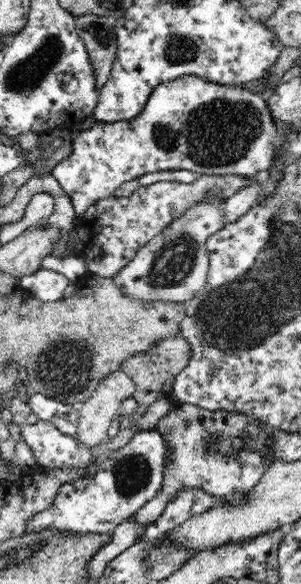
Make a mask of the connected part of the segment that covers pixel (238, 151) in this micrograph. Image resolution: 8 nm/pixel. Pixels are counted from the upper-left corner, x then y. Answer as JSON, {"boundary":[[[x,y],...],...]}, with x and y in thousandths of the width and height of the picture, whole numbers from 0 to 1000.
{"boundary":[[[611,128],[528,144],[505,154],[485,183],[452,204],[372,211],[329,207],[286,223],[239,223],[223,235],[239,264],[173,288],[169,298],[233,334],[252,370],[306,348],[382,332],[382,325],[492,295],[625,291],[658,300],[791,300],[844,303],[907,283],[910,247],[930,240],[900,185],[864,163],[817,149],[741,146],[651,128]]]}

